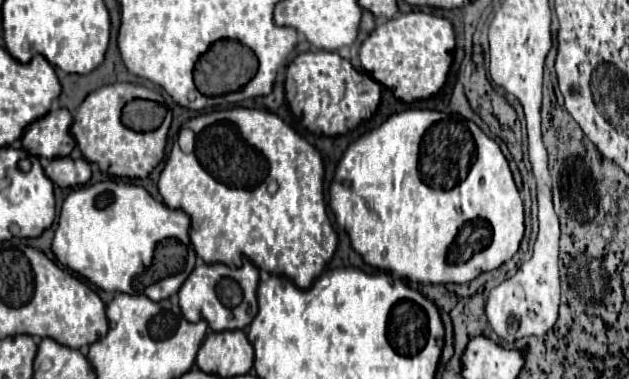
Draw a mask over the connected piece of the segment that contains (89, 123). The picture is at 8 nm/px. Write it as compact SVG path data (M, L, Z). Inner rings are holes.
M108 84L92 94L80 104L74 124L72 124L72 134L78 142L78 148L82 150L82 156L90 162L96 162L102 172L108 172L112 176L120 178L146 178L158 162L164 158L168 131L172 122L172 112L169 110L163 123L154 132L134 132L126 128L120 122L122 108L128 100L134 98L160 98L154 90L140 86L140 84Z

